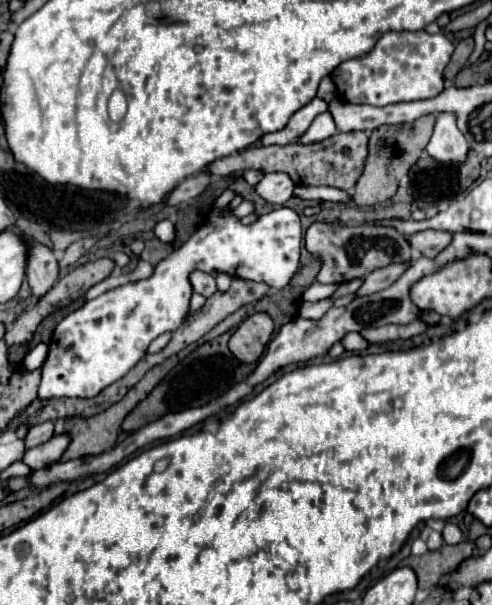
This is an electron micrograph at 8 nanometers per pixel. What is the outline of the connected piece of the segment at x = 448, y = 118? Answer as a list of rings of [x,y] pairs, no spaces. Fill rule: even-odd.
[[[439,113],[427,153],[441,163],[461,163],[467,157],[469,143],[457,127],[455,113]]]

